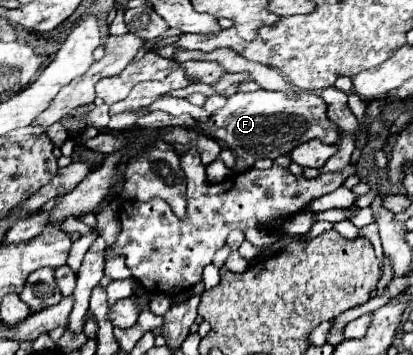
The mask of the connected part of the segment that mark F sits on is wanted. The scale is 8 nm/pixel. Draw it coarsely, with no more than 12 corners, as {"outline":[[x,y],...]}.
{"outline":[[234,94],[198,128],[240,170],[312,138],[336,144],[324,100]]}

